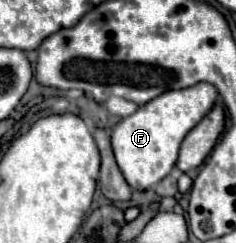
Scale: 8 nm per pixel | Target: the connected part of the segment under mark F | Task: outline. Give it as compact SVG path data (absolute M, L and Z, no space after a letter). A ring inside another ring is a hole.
M208 82L184 90L168 90L148 104L140 106L132 116L120 120L112 128L112 150L126 182L134 190L148 190L166 178L178 160L178 148L184 136L210 112L218 100L218 90Z

